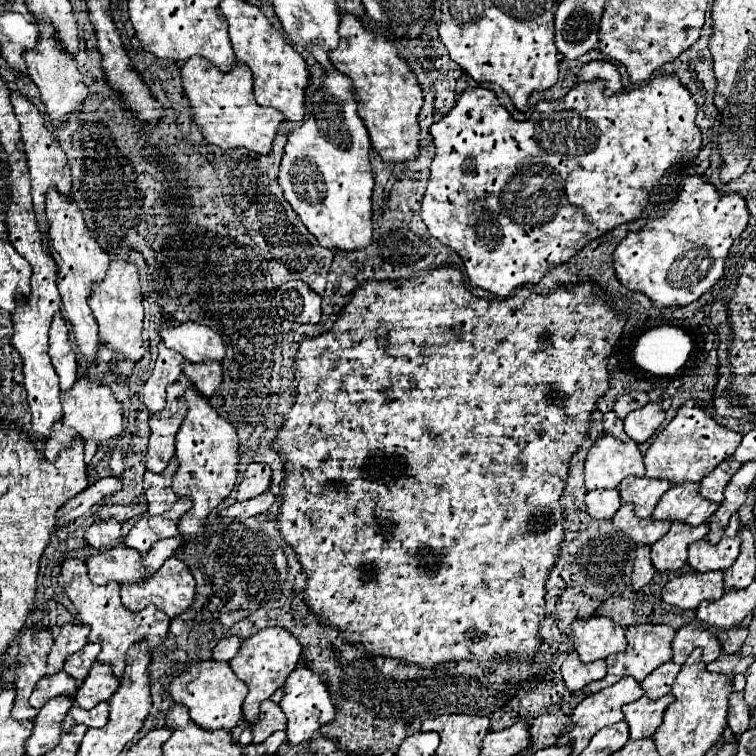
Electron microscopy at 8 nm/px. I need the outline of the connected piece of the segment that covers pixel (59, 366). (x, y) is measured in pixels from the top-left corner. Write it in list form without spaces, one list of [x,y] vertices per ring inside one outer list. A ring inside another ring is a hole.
[[[59,312],[53,316],[53,324],[49,330],[49,356],[59,376],[61,392],[67,392],[77,380],[77,358],[69,340],[69,330]]]

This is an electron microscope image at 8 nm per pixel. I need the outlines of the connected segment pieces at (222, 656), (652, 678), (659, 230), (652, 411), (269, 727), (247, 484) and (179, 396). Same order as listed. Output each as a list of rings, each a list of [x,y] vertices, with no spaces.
[[[237,636],[219,640],[219,644],[217,644],[215,650],[213,650],[213,660],[215,660],[215,662],[229,662],[229,660],[237,654],[239,644],[241,644],[241,640],[239,640]]]
[[[667,662],[661,664],[657,670],[653,670],[641,684],[645,696],[649,696],[651,700],[659,700],[661,696],[671,692],[671,684],[675,680],[675,676],[679,674],[679,666],[675,662]]]
[[[701,174],[681,176],[681,184],[673,190],[671,198],[673,204],[669,204],[665,212],[653,212],[645,220],[645,226],[637,232],[629,232],[627,238],[613,252],[613,268],[621,284],[631,290],[639,290],[647,294],[657,308],[685,306],[695,302],[703,292],[707,292],[721,278],[725,268],[725,258],[729,254],[733,240],[737,240],[749,224],[749,210],[745,198],[737,192],[731,194],[719,192]]]
[[[647,404],[639,410],[633,410],[625,418],[625,432],[629,438],[641,444],[641,442],[651,440],[657,434],[663,420],[665,420],[663,408],[659,404]]]
[[[265,700],[261,704],[261,716],[259,716],[257,724],[251,726],[251,730],[253,730],[253,742],[261,744],[273,732],[285,730],[285,724],[287,724],[287,718],[285,718],[283,710],[279,708],[279,704],[275,704],[273,700]]]
[[[257,462],[249,464],[241,484],[237,486],[237,500],[249,500],[249,498],[263,494],[265,490],[269,490],[269,482],[271,482],[269,466],[263,466]]]
[[[181,376],[175,384],[171,384],[167,388],[167,400],[185,400],[183,392],[185,392],[187,384],[189,384],[189,380],[185,380],[185,376]]]

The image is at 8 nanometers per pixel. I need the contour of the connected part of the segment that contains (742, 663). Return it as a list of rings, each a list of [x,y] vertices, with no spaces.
[[[731,654],[731,656],[719,656],[719,660],[707,664],[709,672],[717,672],[717,674],[725,674],[725,676],[735,676],[745,672],[751,666],[753,658],[743,658],[739,654]]]

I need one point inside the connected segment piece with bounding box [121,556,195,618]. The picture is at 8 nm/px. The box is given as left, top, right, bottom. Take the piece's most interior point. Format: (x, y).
(172, 589)

